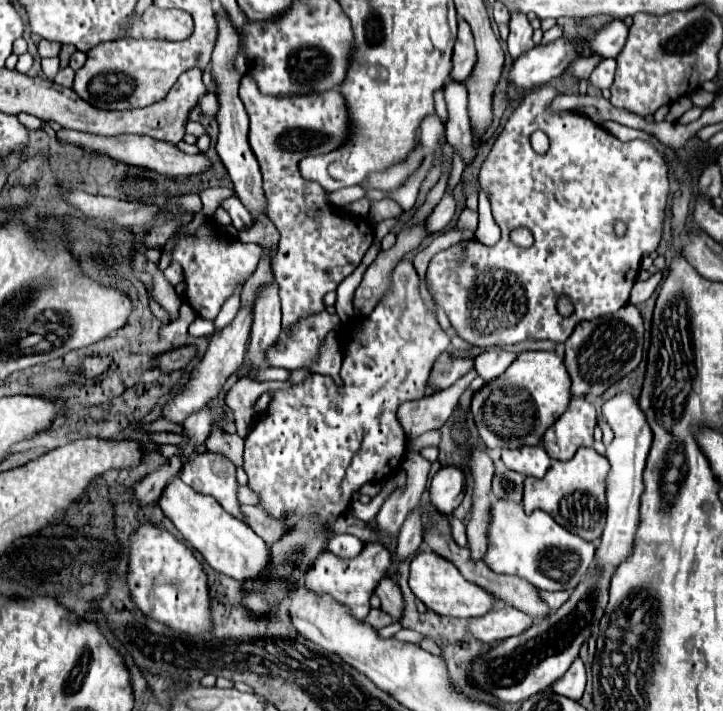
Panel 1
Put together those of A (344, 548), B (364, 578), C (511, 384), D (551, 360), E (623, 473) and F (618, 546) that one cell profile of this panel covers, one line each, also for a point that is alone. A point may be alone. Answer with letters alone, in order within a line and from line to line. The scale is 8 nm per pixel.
A
B
C D
E F

